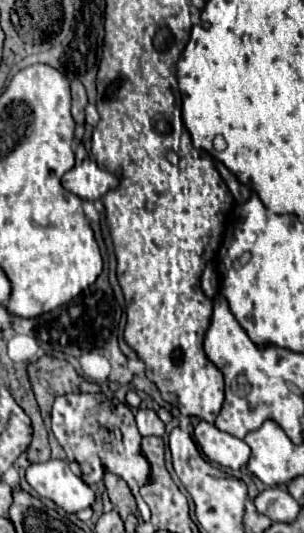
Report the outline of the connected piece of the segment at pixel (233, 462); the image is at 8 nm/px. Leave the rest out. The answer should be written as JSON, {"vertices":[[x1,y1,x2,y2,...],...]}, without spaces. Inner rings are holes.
{"vertices":[[201,420,195,426,195,440,211,462,217,462,225,468,239,470,249,462,251,448,243,440,221,432,215,424]]}

